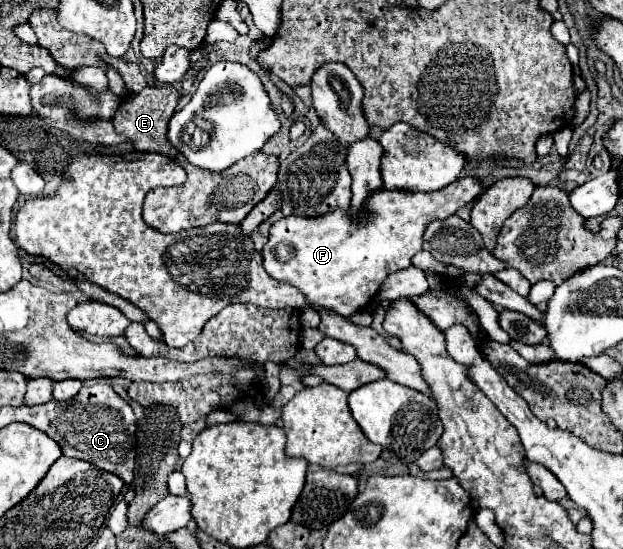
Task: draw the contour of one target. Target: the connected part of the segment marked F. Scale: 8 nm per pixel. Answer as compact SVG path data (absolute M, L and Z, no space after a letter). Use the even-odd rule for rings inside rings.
M463 178L437 192L379 190L365 202L367 218L361 220L341 210L319 218L287 216L269 230L269 240L261 250L263 266L271 278L305 292L311 306L349 316L367 308L389 274L411 266L411 258L421 250L423 232L433 220L449 218L479 194L481 184L475 178Z

